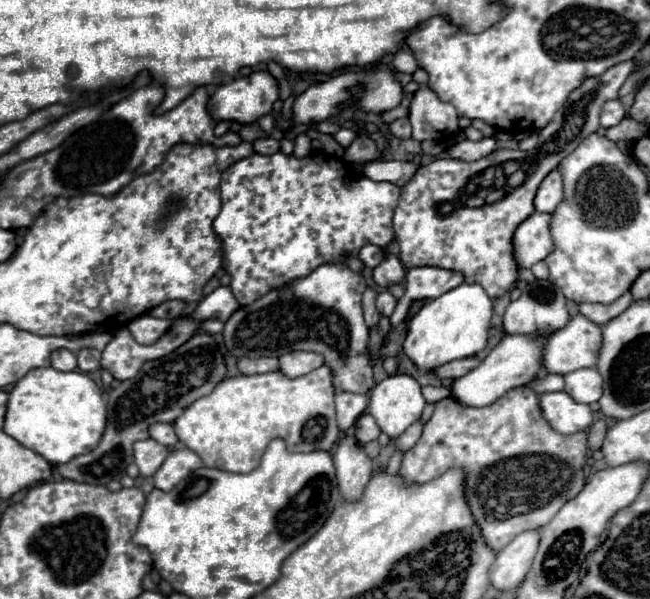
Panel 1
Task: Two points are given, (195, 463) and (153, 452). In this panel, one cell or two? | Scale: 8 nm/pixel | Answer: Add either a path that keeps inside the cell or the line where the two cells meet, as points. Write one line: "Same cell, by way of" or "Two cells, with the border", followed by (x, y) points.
Two cells, with the border (151, 480), (166, 460), (166, 457), (168, 457), (170, 449)

